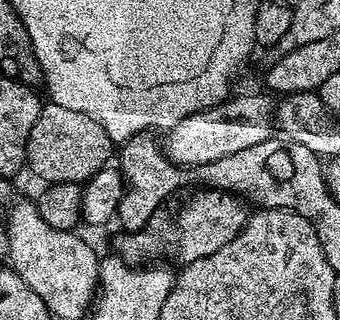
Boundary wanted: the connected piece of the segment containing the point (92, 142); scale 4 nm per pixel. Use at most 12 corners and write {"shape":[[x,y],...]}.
{"shape":[[84,114],[39,117],[26,166],[47,185],[85,183],[114,142]]}

